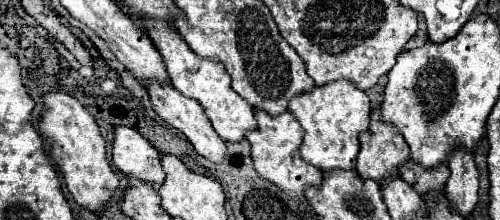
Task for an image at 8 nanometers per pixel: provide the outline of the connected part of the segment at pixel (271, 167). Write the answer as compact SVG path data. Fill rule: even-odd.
M253 108L257 128L247 132L245 138L251 144L251 156L255 162L255 168L261 178L271 180L277 184L283 192L289 192L289 196L299 198L303 196L303 190L307 186L319 186L321 184L321 170L313 168L313 164L307 164L299 156L299 146L301 146L301 126L297 124L295 116L291 112L283 112L279 116L269 116L261 108Z

